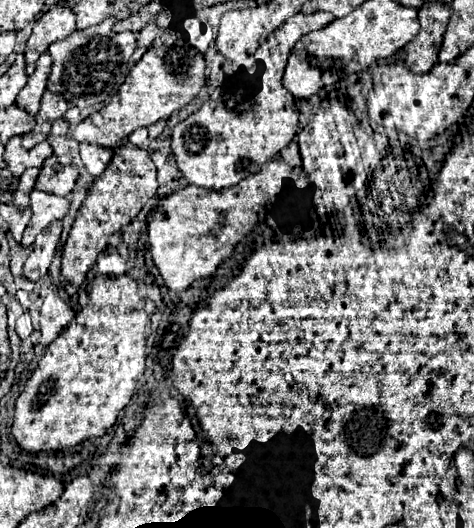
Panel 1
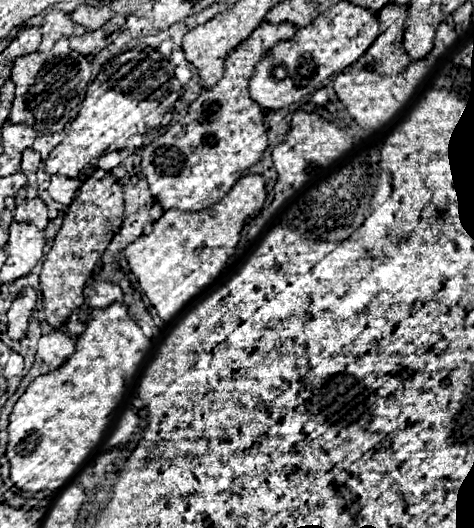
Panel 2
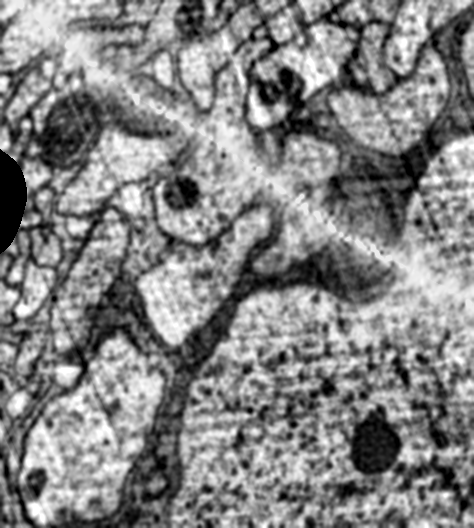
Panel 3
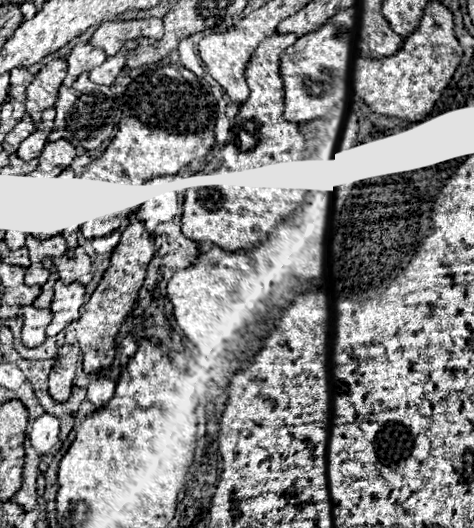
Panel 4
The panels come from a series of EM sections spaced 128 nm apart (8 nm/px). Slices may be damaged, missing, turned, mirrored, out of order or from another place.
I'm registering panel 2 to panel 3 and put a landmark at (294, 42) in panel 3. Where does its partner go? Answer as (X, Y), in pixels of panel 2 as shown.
(302, 18)

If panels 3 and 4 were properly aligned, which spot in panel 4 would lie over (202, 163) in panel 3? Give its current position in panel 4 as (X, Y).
(229, 162)

